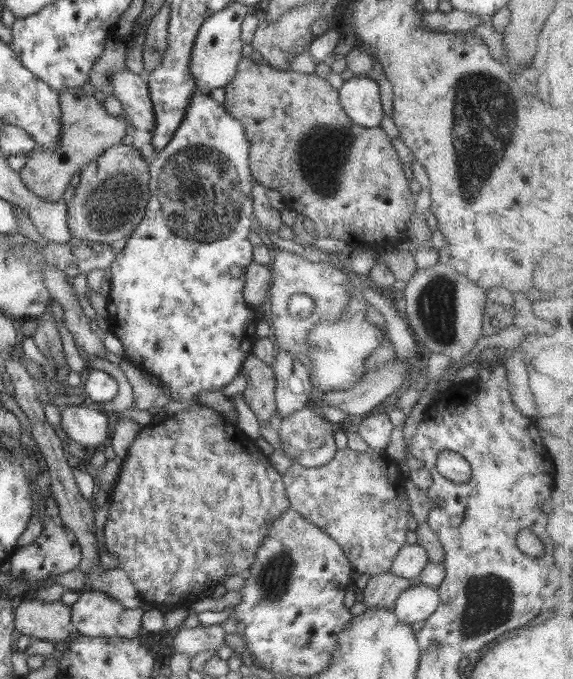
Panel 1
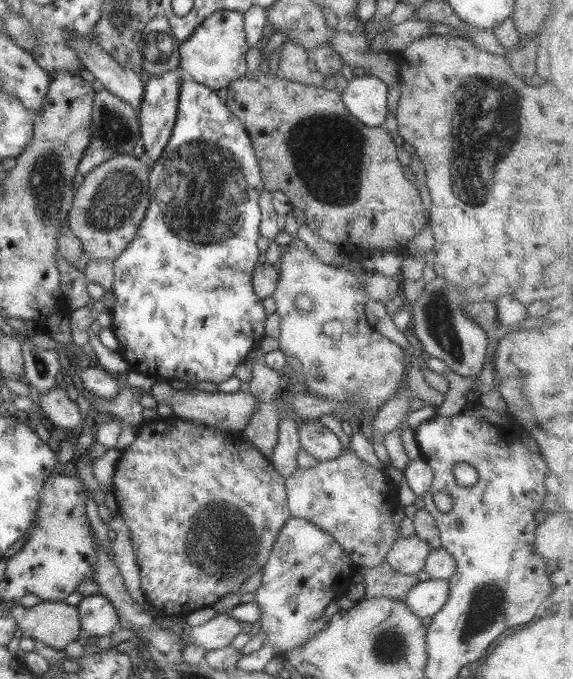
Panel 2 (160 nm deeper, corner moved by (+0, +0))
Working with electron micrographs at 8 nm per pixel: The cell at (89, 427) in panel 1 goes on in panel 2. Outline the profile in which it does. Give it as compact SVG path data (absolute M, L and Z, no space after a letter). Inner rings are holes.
M53 385L46 391L38 394L38 406L46 416L46 422L52 423L55 428L66 428L75 431L81 428L81 418L75 401L67 398L62 386Z

